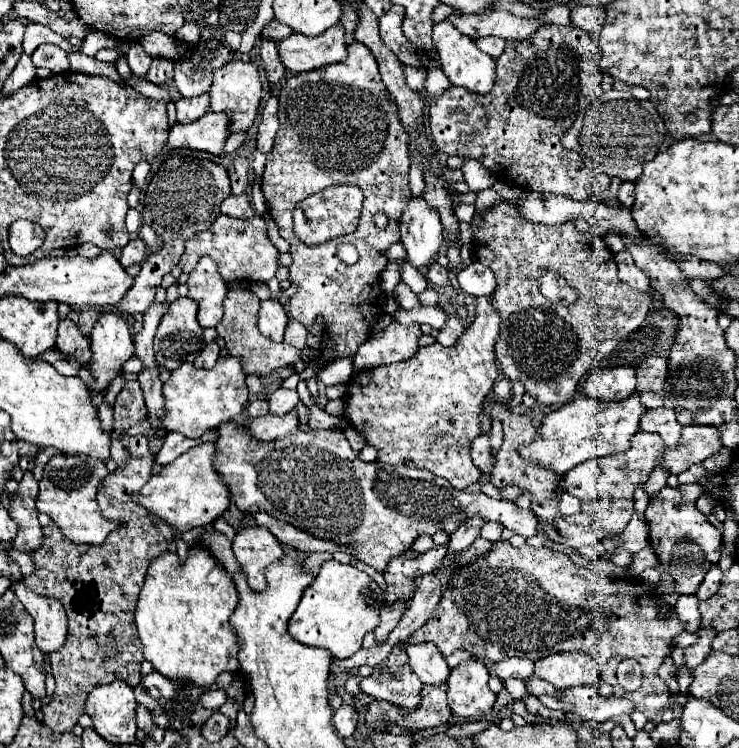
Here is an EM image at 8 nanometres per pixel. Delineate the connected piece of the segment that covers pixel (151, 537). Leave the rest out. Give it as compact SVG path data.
M123 434L119 438L119 442L129 450L131 458L125 462L125 466L117 468L115 472L111 472L103 484L97 490L97 502L101 508L101 514L105 516L105 520L115 520L120 523L117 530L113 530L113 534L107 536L107 540L103 544L71 544L71 540L67 540L57 524L47 524L43 528L43 546L39 550L33 552L35 558L35 572L31 576L25 576L23 582L29 590L43 594L47 598L55 598L63 604L67 618L69 618L69 632L67 632L67 640L65 644L49 654L49 662L53 668L53 678L57 682L55 694L53 694L53 702L45 704L41 708L43 712L43 724L49 726L55 732L71 732L73 726L77 724L77 718L81 714L85 714L85 700L87 694L91 692L91 688L95 686L103 686L103 684L111 684L115 678L127 682L129 686L137 686L141 682L141 662L143 662L143 646L141 640L137 636L137 628L135 628L135 606L137 606L137 596L139 590L143 586L147 568L151 564L151 560L159 554L163 554L167 550L167 540L165 536L157 530L157 526L153 526L149 513L145 508L139 506L131 496L137 494L143 484L151 478L151 470L153 470L153 462L155 456L149 452L147 446L147 438L145 436L129 436Z

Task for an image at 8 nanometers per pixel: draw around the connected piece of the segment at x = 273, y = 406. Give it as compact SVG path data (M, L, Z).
M279 388L269 396L269 414L285 416L285 412L291 412L299 402L299 396L295 390Z

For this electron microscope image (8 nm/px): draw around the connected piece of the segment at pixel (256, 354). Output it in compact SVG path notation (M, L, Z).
M237 288L237 290L229 290L227 298L225 298L225 316L223 320L217 324L217 332L219 336L225 340L227 344L227 352L231 356L239 356L243 372L245 374L257 374L257 376L267 376L271 370L277 370L281 366L287 364L295 364L301 358L301 350L293 348L291 344L277 344L271 342L267 338L261 336L259 328L257 328L257 312L259 312L259 298L245 288Z

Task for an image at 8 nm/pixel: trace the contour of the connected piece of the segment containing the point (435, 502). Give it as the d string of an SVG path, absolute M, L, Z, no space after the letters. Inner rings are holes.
M225 422L217 428L219 438L215 440L215 460L213 466L227 484L237 508L241 512L269 512L271 516L293 524L299 530L305 530L317 538L331 540L337 544L347 544L355 548L355 558L373 566L377 572L383 572L385 566L399 554L411 548L413 540L419 534L449 532L453 534L465 518L479 514L487 522L501 522L505 528L521 536L537 534L537 516L531 510L523 510L511 502L493 500L483 492L467 494L453 488L447 480L419 470L415 466L391 466L383 462L363 462L359 452L355 452L345 440L341 430L317 430L317 432L293 432L273 442L259 442L249 436L237 422Z

